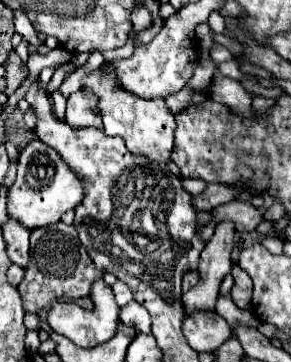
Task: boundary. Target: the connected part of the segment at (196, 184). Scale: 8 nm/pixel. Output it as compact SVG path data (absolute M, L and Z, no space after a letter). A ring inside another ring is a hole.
M183 178L181 182L183 188L192 196L202 193L207 186L207 183L205 181L199 179Z

